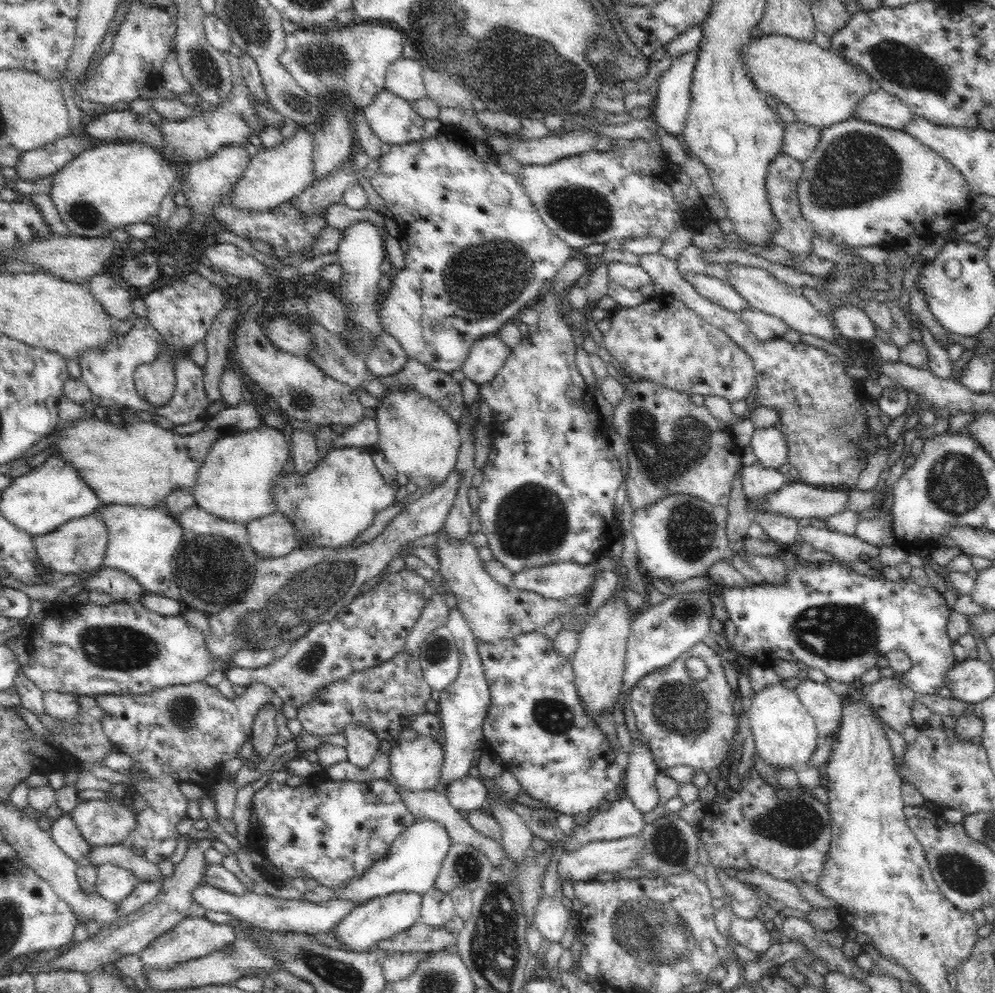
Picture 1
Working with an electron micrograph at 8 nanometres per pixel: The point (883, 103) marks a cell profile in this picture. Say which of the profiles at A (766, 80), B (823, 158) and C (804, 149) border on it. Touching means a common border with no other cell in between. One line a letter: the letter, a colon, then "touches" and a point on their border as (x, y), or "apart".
A: touches (861, 101)
B: touches (877, 123)
C: apart

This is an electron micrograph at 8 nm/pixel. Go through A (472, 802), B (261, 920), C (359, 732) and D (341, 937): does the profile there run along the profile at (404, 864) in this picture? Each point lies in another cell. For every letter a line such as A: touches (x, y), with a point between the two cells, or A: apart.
A: apart
B: touches (347, 899)
C: apart
D: touches (394, 892)

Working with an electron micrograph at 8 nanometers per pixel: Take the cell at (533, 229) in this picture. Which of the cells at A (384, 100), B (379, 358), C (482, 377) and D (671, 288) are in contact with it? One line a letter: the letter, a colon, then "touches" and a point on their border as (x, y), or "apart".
A: touches (418, 139)
B: touches (398, 342)
C: touches (472, 344)
D: apart

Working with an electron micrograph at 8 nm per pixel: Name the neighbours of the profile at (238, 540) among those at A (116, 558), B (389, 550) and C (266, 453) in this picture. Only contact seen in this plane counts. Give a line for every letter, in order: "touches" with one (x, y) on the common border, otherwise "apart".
A: touches (171, 559)
B: touches (245, 594)
C: touches (219, 516)

